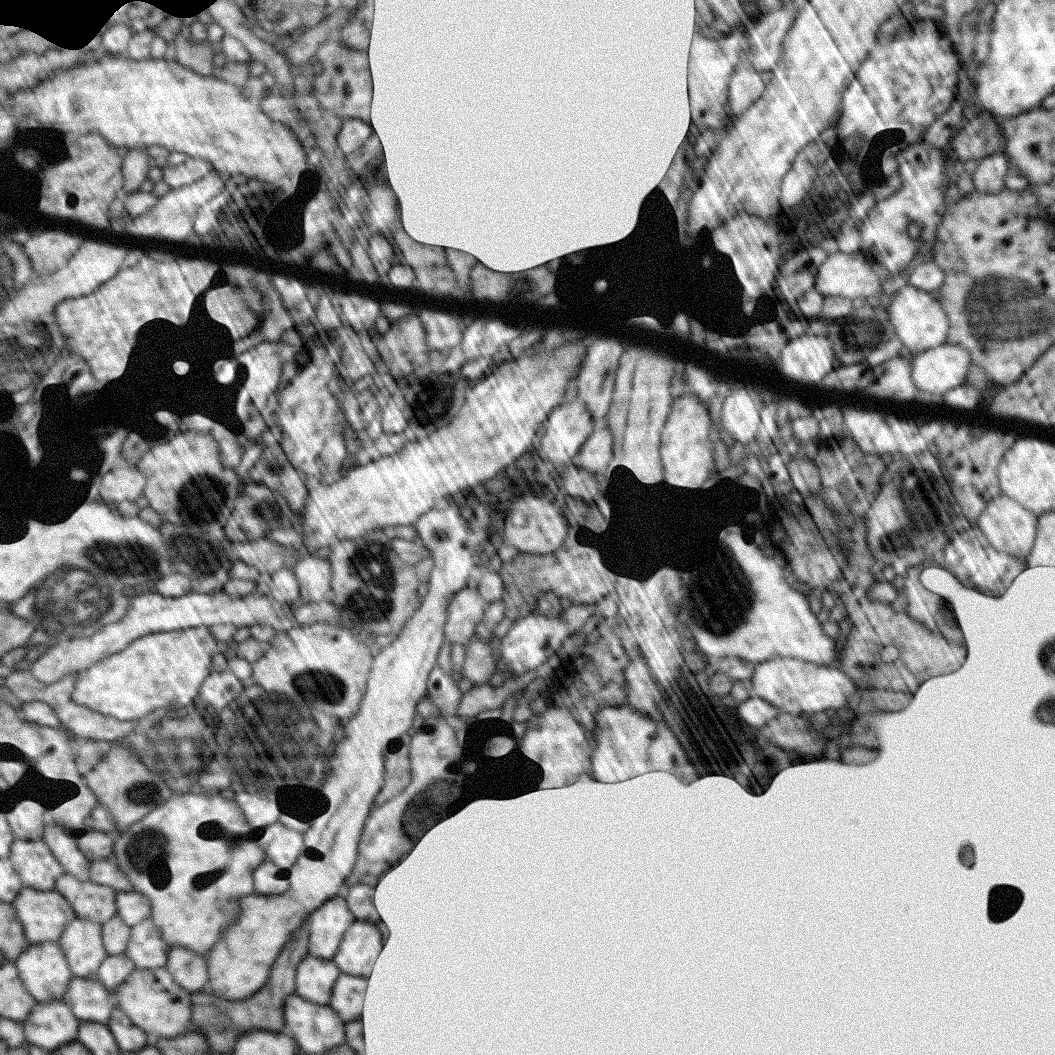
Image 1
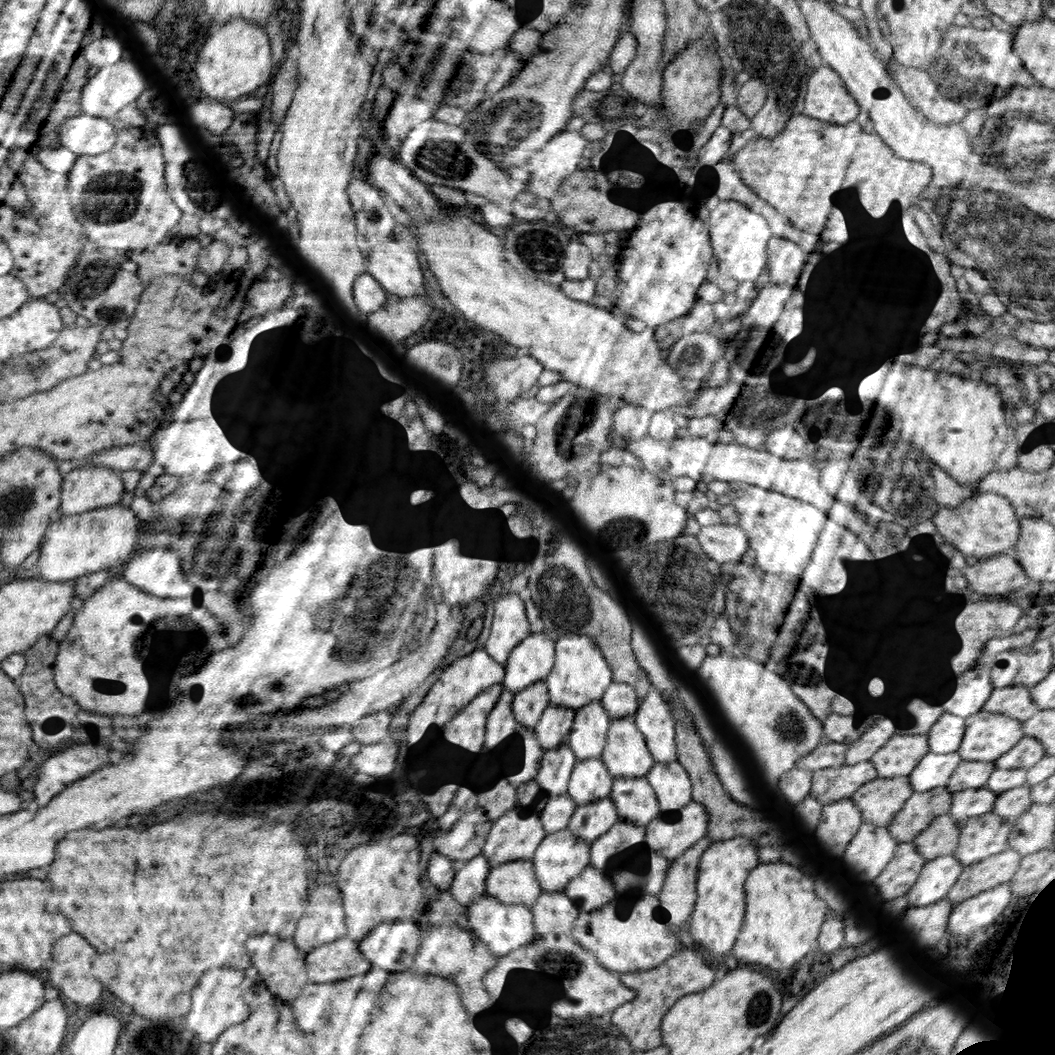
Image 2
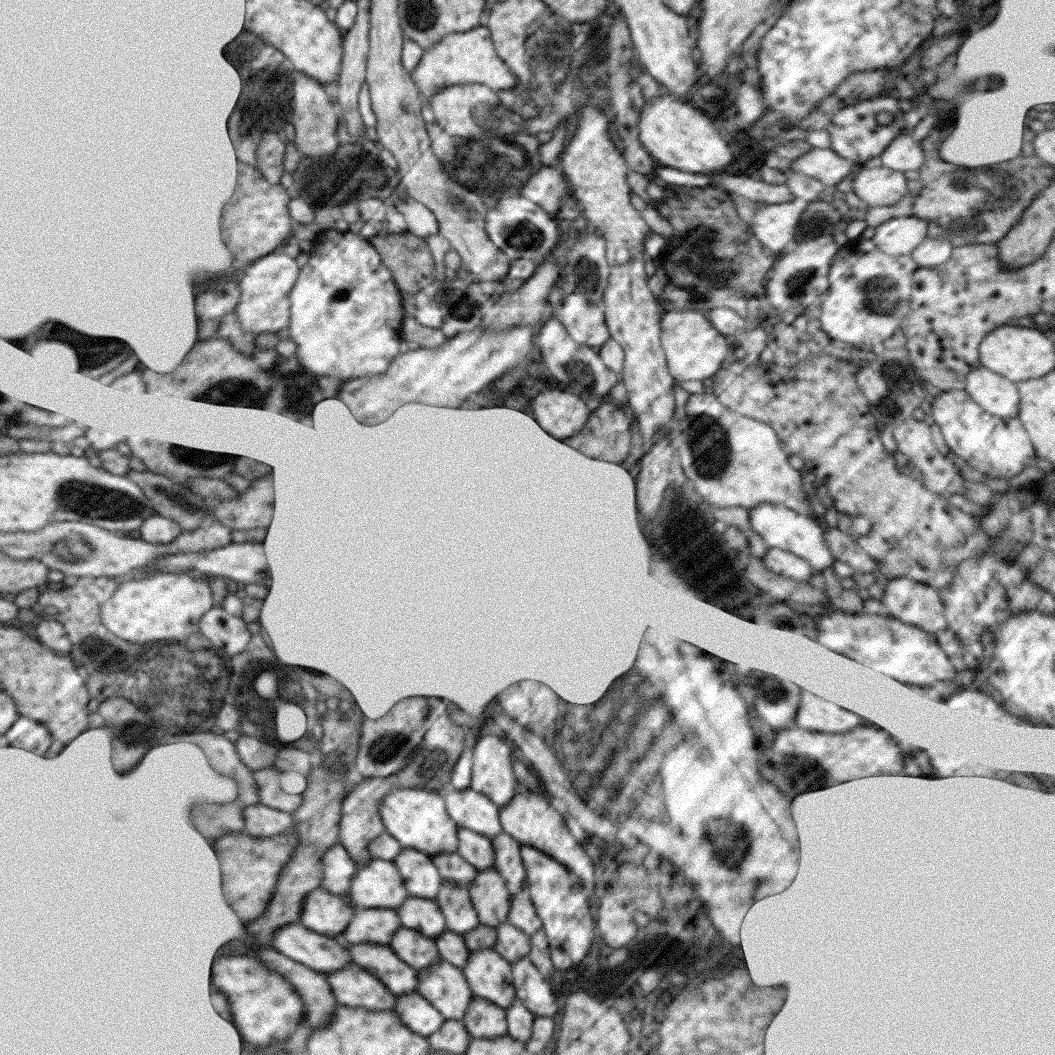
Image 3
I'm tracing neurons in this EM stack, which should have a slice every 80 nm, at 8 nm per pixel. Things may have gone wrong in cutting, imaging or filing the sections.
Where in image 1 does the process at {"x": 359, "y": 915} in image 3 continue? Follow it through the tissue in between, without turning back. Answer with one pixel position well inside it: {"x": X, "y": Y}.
{"x": 354, "y": 998}

